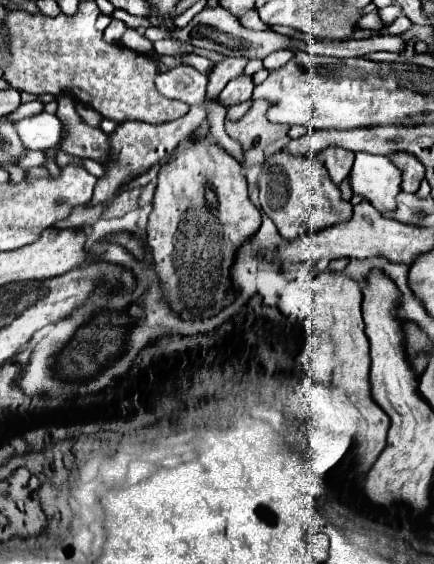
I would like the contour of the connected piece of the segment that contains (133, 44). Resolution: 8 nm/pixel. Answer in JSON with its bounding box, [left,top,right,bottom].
[120,27,154,53]

